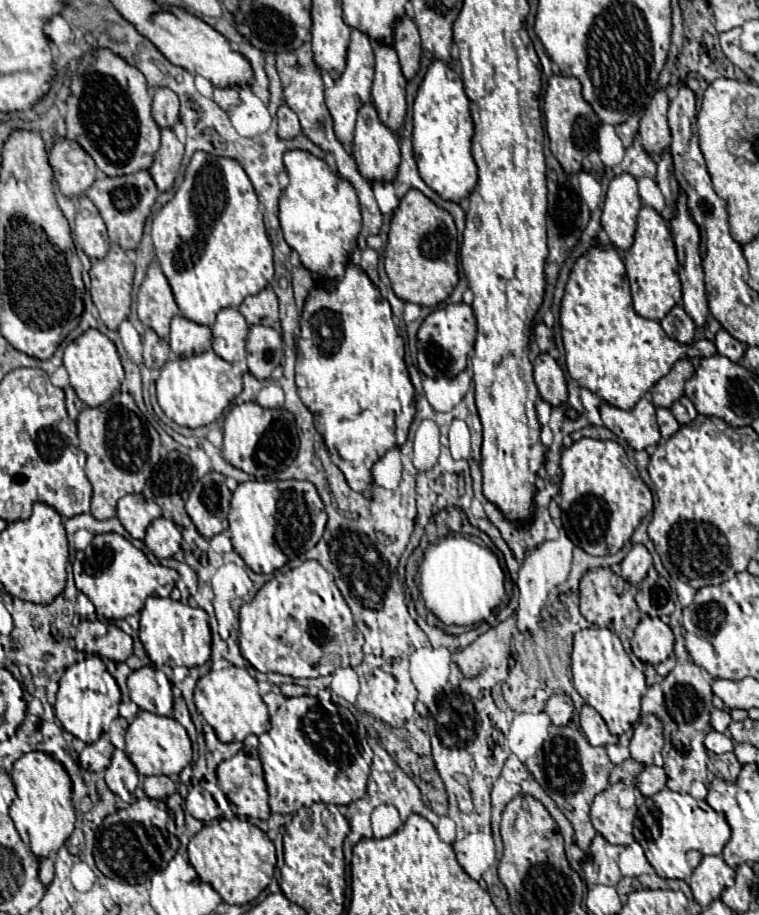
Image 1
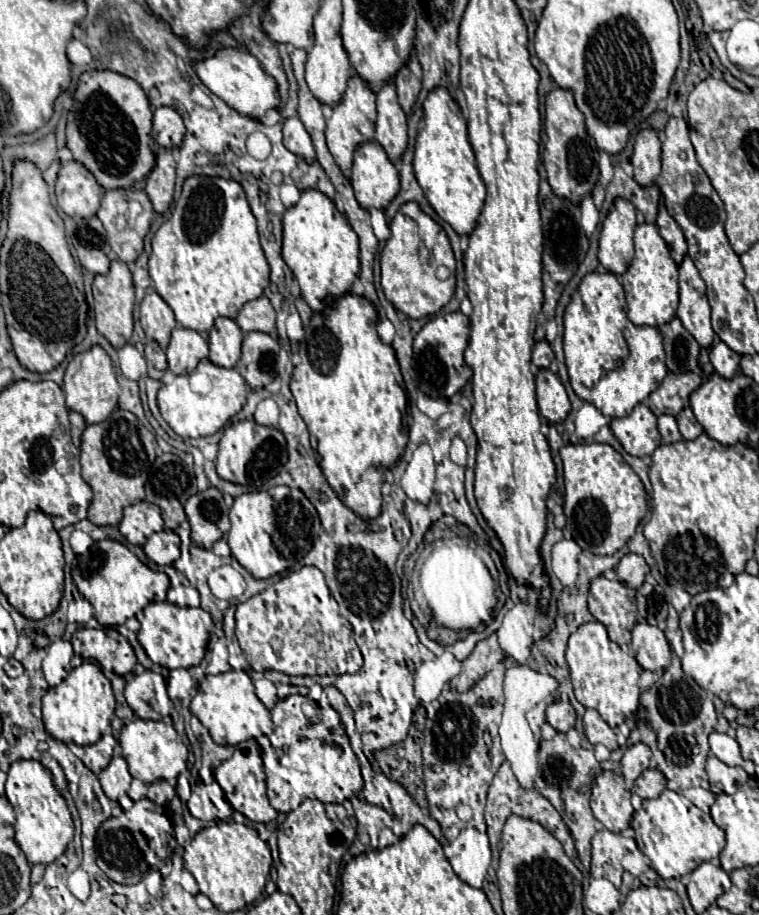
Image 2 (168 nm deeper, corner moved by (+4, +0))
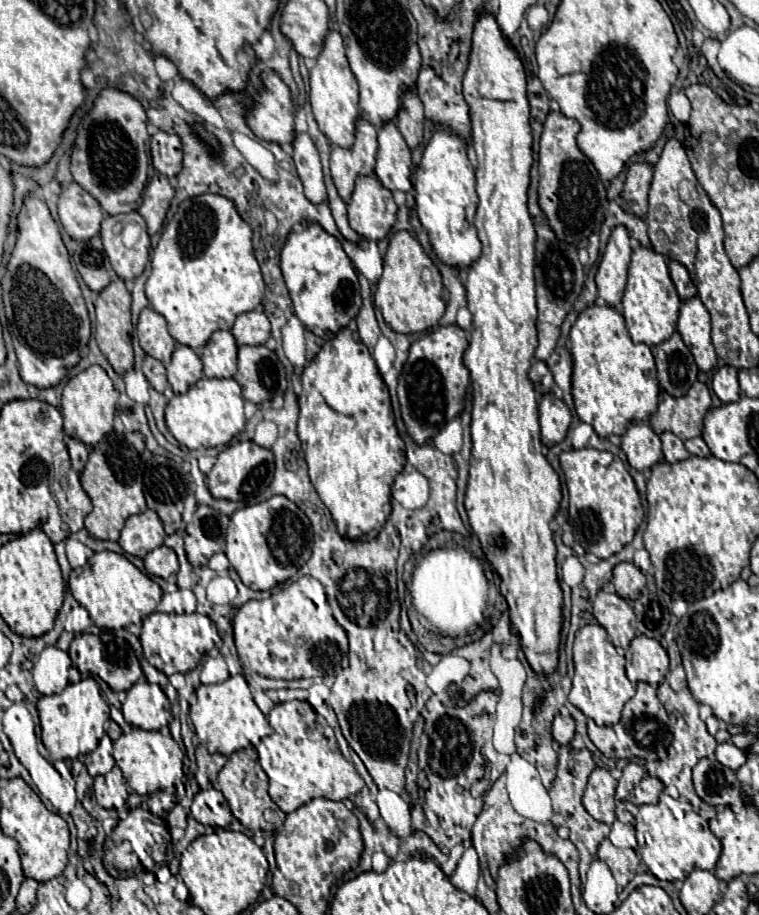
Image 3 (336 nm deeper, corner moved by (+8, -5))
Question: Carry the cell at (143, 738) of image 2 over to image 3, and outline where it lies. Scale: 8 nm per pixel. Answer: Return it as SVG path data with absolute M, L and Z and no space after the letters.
M134 728L128 734L122 734L116 742L114 742L114 760L118 764L118 768L122 770L128 786L140 794L140 796L148 796L152 792L158 790L166 790L172 788L178 781L182 781L185 777L182 770L182 750L180 746L174 742L172 736L164 736L162 732L144 732L140 728Z

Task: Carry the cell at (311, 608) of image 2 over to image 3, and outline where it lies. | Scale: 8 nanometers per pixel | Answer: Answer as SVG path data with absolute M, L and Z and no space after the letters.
M310 576L298 578L266 600L250 600L238 608L234 642L244 670L282 680L334 676L348 654L346 632L332 616L324 586Z

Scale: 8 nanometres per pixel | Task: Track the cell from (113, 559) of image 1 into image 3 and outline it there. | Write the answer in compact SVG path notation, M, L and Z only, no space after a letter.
M96 552L82 568L72 570L68 580L72 596L88 610L90 618L100 628L126 628L132 616L152 614L162 598L162 590L144 572L140 572L126 556L114 552Z

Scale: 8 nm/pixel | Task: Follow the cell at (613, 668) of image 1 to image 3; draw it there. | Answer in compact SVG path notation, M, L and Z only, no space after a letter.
M600 624L582 626L574 640L574 684L570 690L570 702L582 710L586 718L592 718L598 726L612 726L620 720L624 704L636 694L634 684L626 678L624 660L608 640L606 630Z

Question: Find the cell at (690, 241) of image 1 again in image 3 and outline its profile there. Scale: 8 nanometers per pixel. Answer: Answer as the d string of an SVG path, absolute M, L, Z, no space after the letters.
M698 298L682 302L678 332L704 374L718 366L718 356L710 340L710 314Z

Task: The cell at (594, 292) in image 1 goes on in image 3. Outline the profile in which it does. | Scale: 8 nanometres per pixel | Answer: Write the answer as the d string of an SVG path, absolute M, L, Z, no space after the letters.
M592 306L586 308L570 332L572 342L572 356L574 356L574 374L572 374L572 388L574 388L574 402L576 402L576 414L582 422L590 424L594 422L594 430L600 438L610 438L612 434L622 436L632 422L648 422L650 416L658 408L658 394L660 386L656 380L656 366L654 356L646 344L634 344L630 340L630 334L624 324L624 316L616 312L614 308L606 306Z

